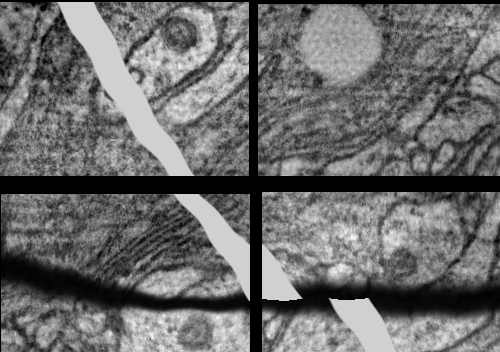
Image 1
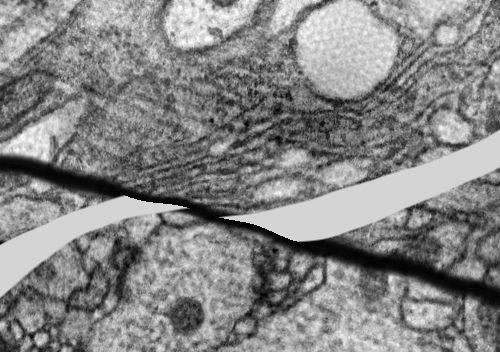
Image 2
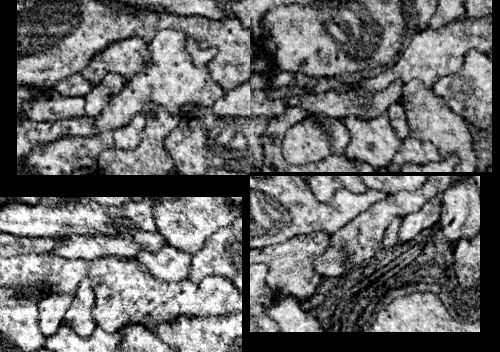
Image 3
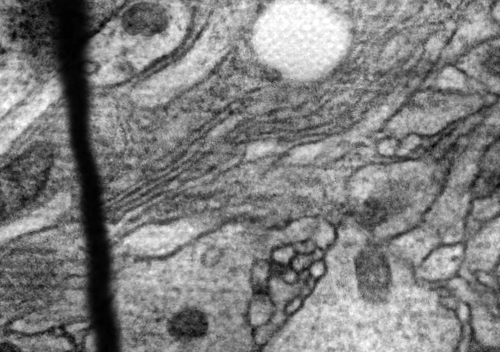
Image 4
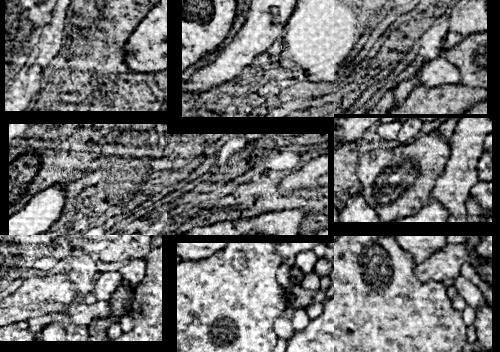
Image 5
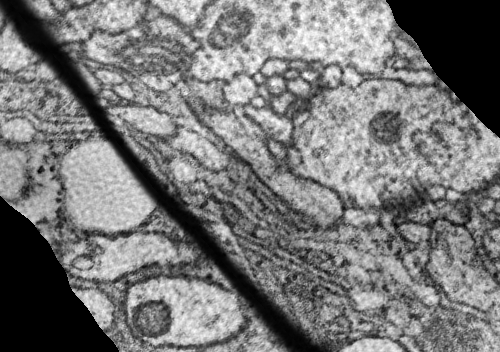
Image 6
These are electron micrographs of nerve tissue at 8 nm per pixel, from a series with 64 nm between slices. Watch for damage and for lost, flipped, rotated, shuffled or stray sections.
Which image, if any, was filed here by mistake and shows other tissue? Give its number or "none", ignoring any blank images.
3

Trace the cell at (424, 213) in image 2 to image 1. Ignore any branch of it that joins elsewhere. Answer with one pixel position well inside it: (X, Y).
(443, 158)

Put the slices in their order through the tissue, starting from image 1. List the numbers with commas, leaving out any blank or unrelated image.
1, 4, 5, 6, 2

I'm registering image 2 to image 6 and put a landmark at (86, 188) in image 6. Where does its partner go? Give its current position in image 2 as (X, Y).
(360, 30)

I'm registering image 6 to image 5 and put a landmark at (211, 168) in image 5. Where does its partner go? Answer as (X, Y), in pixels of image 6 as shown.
(232, 233)

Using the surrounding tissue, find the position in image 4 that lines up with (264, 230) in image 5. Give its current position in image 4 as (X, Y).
(253, 216)

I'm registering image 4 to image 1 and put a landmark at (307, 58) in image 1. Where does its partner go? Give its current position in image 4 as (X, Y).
(264, 52)

